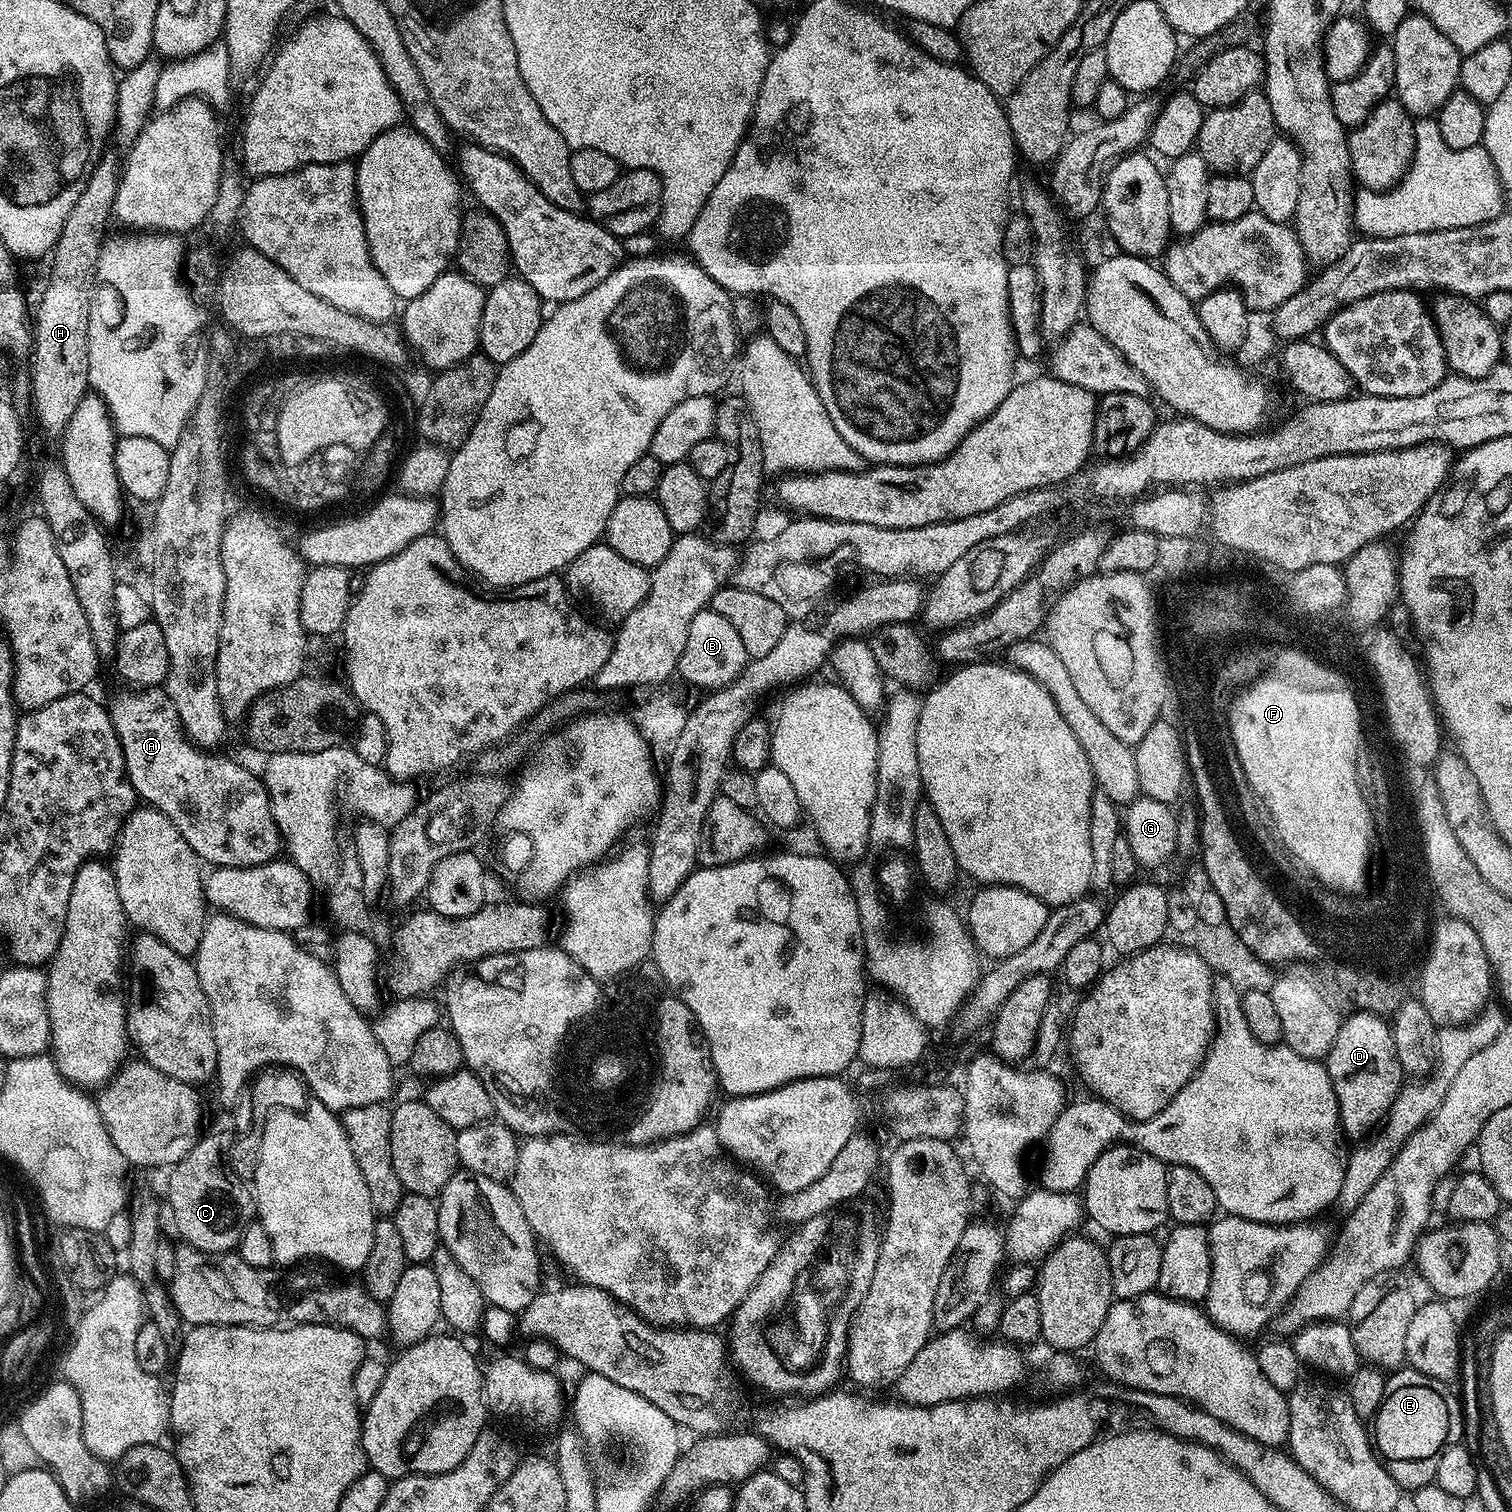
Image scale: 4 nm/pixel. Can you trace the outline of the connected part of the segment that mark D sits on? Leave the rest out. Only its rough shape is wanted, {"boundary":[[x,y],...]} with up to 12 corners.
{"boundary":[[1343,1017],[1326,1067],[1345,1137],[1367,1137],[1406,1083],[1389,1021]]}

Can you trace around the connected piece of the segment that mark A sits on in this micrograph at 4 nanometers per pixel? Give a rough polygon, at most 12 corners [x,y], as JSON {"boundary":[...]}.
{"boundary":[[163,687],[110,704],[137,797],[208,866],[275,859],[264,781]]}

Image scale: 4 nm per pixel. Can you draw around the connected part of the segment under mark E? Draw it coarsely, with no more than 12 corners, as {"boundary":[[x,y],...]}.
{"boundary":[[1404,1366],[1388,1376],[1374,1447],[1402,1490],[1435,1481],[1464,1435],[1457,1393]]}

